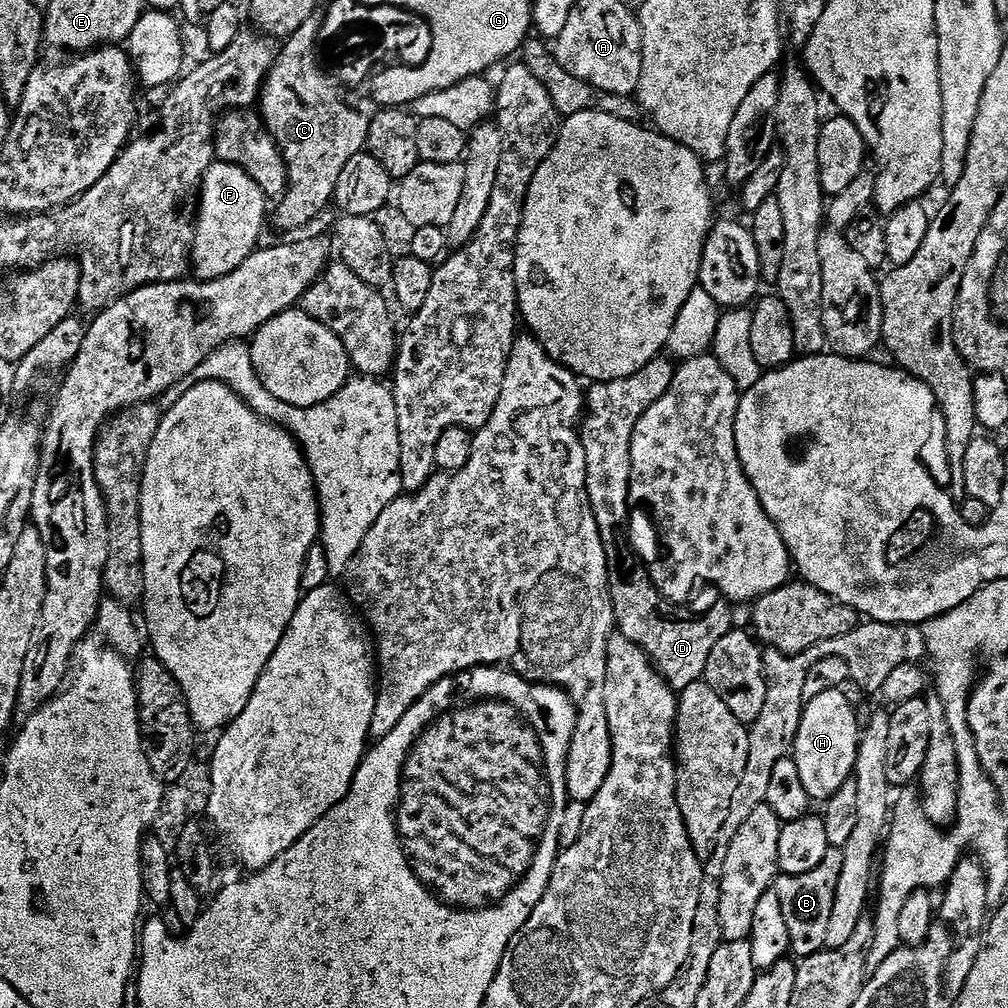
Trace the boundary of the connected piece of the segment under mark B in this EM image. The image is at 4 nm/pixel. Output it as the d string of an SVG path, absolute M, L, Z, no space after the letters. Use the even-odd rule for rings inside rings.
M828 855L814 870L797 876L784 876L784 885L780 888L778 909L785 919L786 930L793 953L800 952L801 957L819 952L829 943L826 930L834 907L836 883L839 880L841 861L835 855Z

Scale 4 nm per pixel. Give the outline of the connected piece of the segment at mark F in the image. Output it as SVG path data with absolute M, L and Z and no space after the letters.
M216 162L202 177L199 198L200 217L194 220L196 237L190 240L190 264L201 281L217 280L233 272L251 252L257 251L266 197L244 168Z

